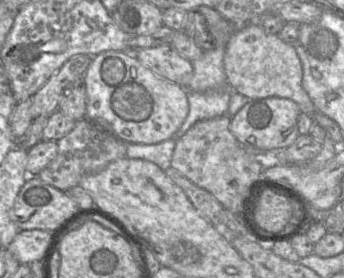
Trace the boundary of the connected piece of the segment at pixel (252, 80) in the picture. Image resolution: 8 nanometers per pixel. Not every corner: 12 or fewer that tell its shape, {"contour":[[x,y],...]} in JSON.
{"contour":[[259,22],[225,46],[229,87],[318,112],[295,47]]}

